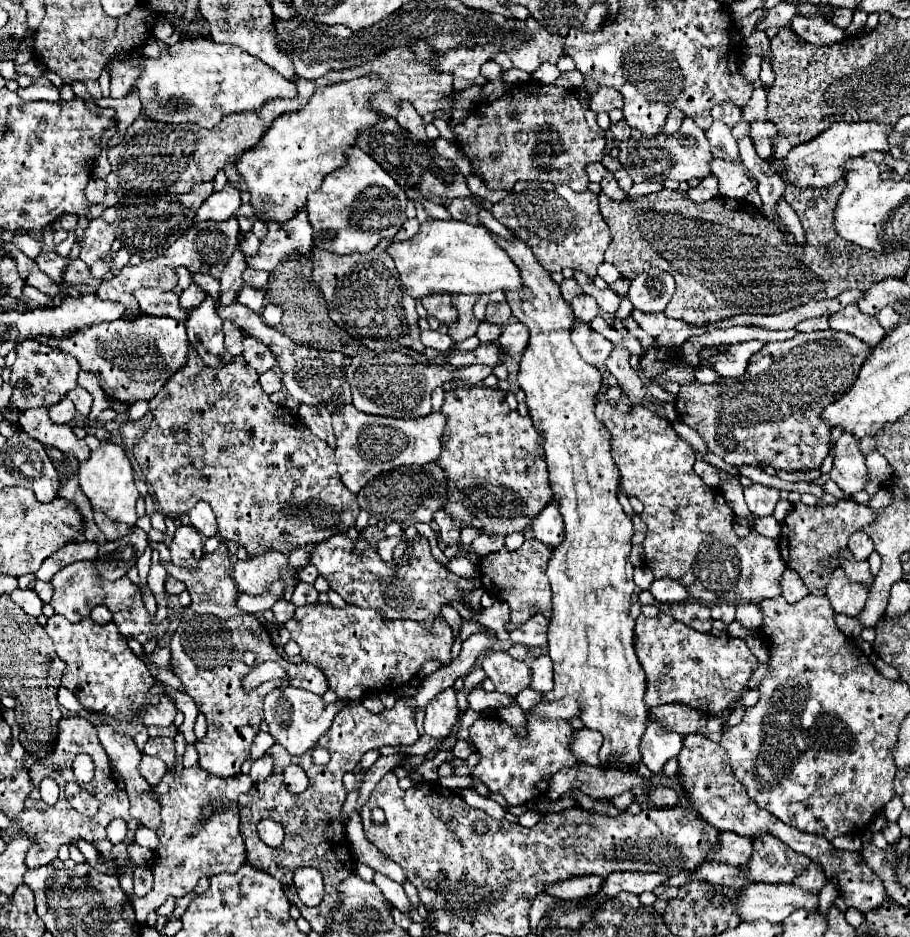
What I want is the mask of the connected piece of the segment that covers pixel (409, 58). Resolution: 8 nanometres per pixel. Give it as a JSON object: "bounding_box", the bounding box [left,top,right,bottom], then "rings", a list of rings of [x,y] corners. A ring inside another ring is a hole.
{"bounding_box":[326,47,456,117],"rings":[[[394,47],[394,49],[386,49],[382,53],[378,53],[372,61],[366,61],[358,67],[350,67],[350,69],[342,69],[342,71],[330,71],[326,75],[328,79],[328,85],[332,83],[342,83],[342,81],[350,81],[350,79],[356,79],[356,77],[362,77],[362,75],[378,75],[388,87],[374,95],[374,99],[370,101],[370,107],[374,107],[374,111],[378,111],[378,115],[384,115],[384,117],[394,117],[398,113],[398,103],[400,101],[410,101],[414,105],[414,109],[418,111],[418,115],[426,115],[426,113],[434,113],[438,109],[448,109],[452,107],[452,99],[450,95],[456,93],[454,87],[452,87],[452,79],[454,75],[448,75],[448,73],[436,73],[432,71],[428,65],[416,61],[414,53],[408,49],[408,47]]]}

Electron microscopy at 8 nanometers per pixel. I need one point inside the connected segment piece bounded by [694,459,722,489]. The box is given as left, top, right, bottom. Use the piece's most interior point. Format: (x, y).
(708, 473)

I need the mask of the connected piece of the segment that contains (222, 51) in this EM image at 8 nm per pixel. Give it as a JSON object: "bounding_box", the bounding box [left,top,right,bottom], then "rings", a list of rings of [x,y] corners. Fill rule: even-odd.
{"bounding_box":[132,39,298,129],"rings":[[[182,39],[172,47],[160,49],[158,59],[144,57],[140,63],[140,77],[134,81],[132,89],[138,93],[142,101],[142,115],[160,123],[196,123],[200,127],[212,129],[222,121],[222,117],[240,113],[240,111],[254,111],[260,109],[270,99],[294,99],[298,95],[294,81],[284,79],[272,67],[254,59],[238,45],[220,45],[212,39]]]}

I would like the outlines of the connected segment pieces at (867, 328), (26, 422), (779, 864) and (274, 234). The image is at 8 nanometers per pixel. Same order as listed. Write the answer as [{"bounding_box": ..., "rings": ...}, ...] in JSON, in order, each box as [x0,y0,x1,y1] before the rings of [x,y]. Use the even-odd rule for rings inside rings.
[{"bounding_box":[828,303,886,347],"rings":[[[852,303],[846,309],[830,315],[828,323],[830,323],[830,329],[850,333],[850,335],[858,337],[860,341],[864,341],[866,345],[870,345],[870,347],[878,345],[882,341],[882,337],[886,335],[884,329],[880,327],[878,319],[870,317],[870,315],[864,315],[858,309],[856,303]]]},{"bounding_box":[20,407,90,461],"rings":[[[36,407],[20,413],[22,429],[30,433],[34,439],[40,439],[44,445],[52,445],[60,451],[72,453],[78,457],[78,461],[86,461],[90,457],[90,449],[84,439],[78,439],[70,425],[58,425],[50,421],[46,407]]]},{"bounding_box":[742,835,810,883],"rings":[[[772,835],[754,839],[750,861],[742,867],[746,877],[760,883],[792,883],[794,877],[810,865],[810,859],[798,855]],[[802,859],[802,861],[800,861]]]},{"bounding_box":[246,211,312,271],"rings":[[[298,211],[290,221],[270,221],[268,235],[262,239],[260,249],[254,257],[246,255],[246,265],[252,269],[274,271],[276,265],[284,259],[290,259],[298,253],[302,261],[310,257],[312,251],[312,227],[306,221],[306,211]]]}]

